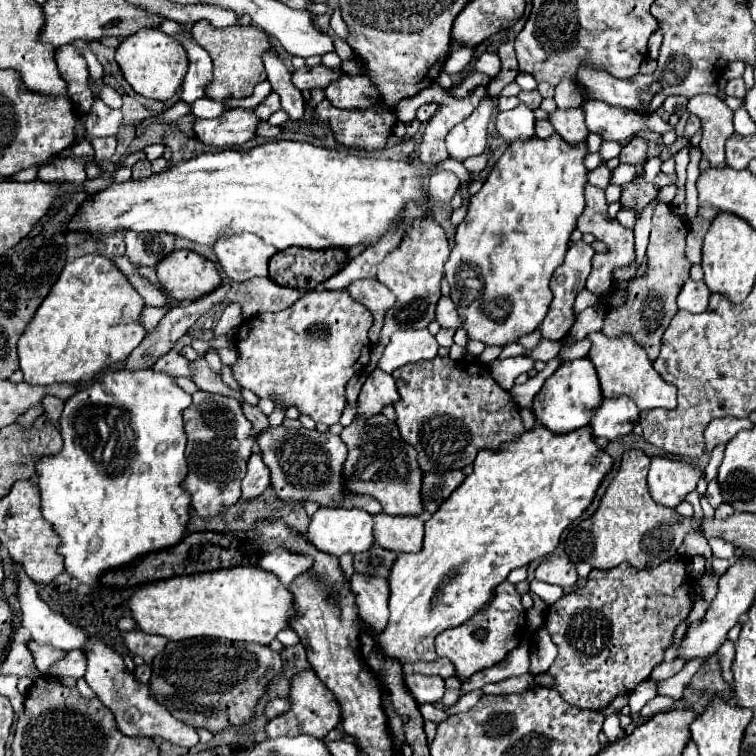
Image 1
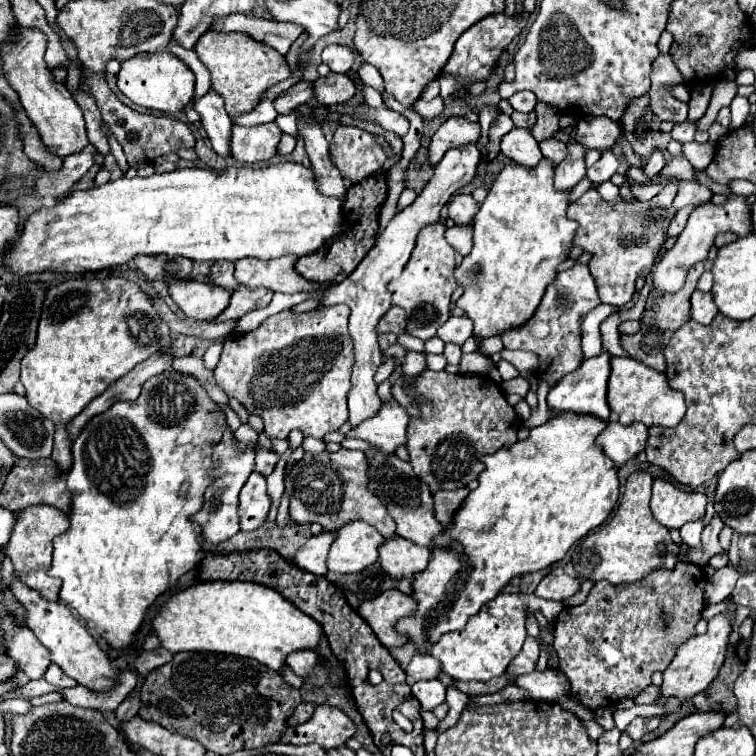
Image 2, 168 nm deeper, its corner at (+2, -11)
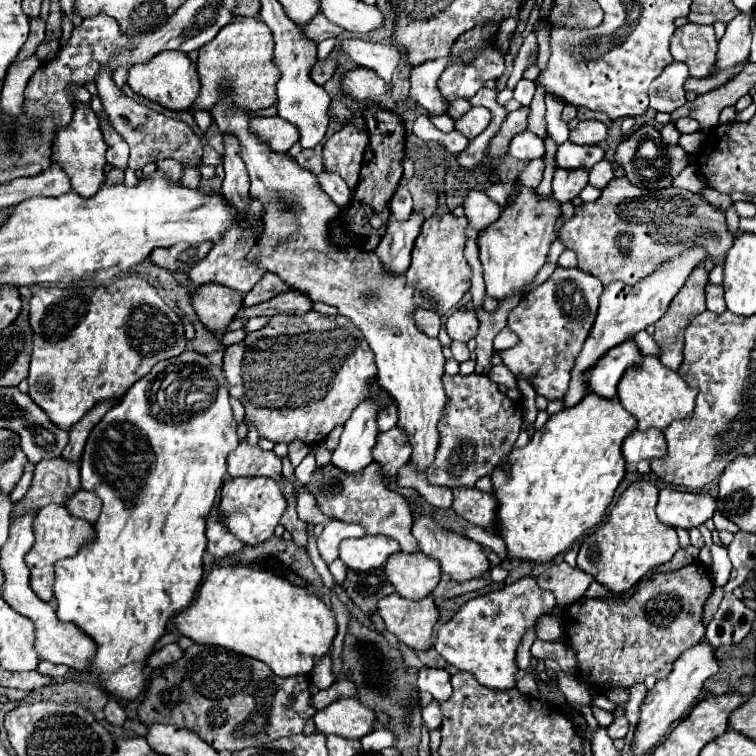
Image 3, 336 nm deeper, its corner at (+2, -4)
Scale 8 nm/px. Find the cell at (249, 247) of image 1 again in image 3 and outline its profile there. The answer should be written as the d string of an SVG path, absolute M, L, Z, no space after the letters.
M222 82L222 96L212 106L210 114L220 132L232 132L232 136L238 138L240 158L250 176L250 194L264 204L264 220L268 220L268 236L264 234L264 240L274 240L272 248L256 246L250 250L248 260L276 272L294 290L308 294L314 302L336 306L342 316L348 316L364 332L364 338L376 354L378 384L392 394L398 406L398 426L410 440L412 462L418 472L426 472L440 442L436 426L448 404L442 384L446 358L438 338L428 338L412 318L418 308L414 302L415 282L408 286L404 274L386 272L376 252L336 248L336 244L328 240L328 220L336 220L340 208L322 192L316 174L296 164L288 154L278 154L268 148L268 144L260 142L250 130L250 112L236 106L232 96L226 94L228 90L230 84Z

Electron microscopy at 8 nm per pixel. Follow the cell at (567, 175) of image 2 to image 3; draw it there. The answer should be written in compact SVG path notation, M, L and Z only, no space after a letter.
M556 170L552 180L552 192L554 192L554 198L560 204L564 204L574 200L586 184L588 184L586 170Z

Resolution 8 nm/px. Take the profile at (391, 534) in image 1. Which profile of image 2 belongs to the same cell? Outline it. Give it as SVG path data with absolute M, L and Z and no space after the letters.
M384 539L380 545L380 565L394 579L412 577L416 571L422 571L428 565L430 549L420 547L416 543L408 543L408 539Z

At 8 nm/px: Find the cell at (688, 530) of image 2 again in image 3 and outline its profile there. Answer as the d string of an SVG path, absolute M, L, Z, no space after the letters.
M702 524L697 527L702 533L705 540L705 545L710 548L713 563L711 566L710 576L715 587L723 587L730 580L730 573L733 568L732 563L728 557L727 549L719 548L714 545L712 541L711 532Z

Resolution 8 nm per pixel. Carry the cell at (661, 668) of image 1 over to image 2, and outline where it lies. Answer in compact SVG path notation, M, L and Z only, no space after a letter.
M650 685L650 687L646 687L646 689L634 699L634 703L638 703L638 705L642 705L642 703L654 703L654 701L658 701L658 697L660 697L660 687Z

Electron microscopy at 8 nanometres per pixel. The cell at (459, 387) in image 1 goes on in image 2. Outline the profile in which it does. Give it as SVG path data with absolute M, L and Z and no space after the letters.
M422 371L416 379L404 381L404 391L412 395L416 401L416 409L420 411L420 419L410 419L408 423L408 435L406 435L406 449L410 455L410 463L416 471L416 477L420 477L432 493L440 489L460 489L466 487L470 481L478 477L478 473L484 469L484 463L480 461L482 455L494 453L496 449L510 447L518 441L516 431L520 427L518 415L514 413L512 405L506 401L502 387L492 381L488 375L484 377L466 377L466 375L452 375L446 371Z

